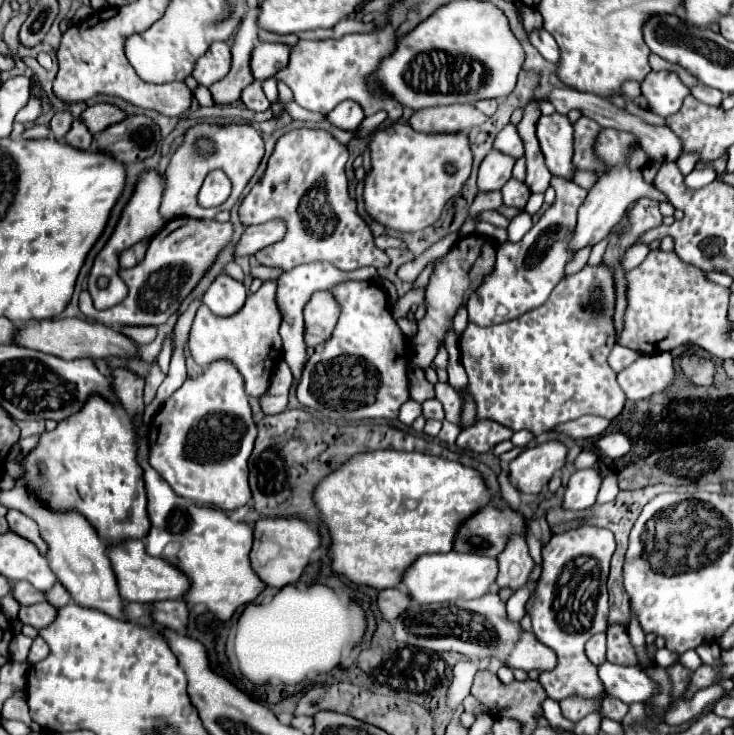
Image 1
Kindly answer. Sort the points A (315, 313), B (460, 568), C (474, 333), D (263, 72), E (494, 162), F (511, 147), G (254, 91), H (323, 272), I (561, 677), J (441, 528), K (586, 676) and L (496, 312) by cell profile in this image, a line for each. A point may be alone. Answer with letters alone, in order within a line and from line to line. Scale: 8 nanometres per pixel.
A
B
C
D
E
F
G
H
I K
J
L

